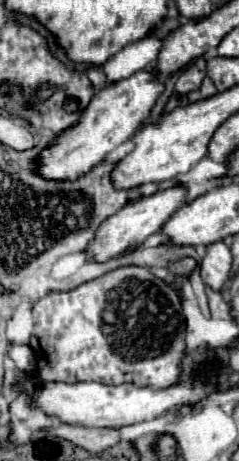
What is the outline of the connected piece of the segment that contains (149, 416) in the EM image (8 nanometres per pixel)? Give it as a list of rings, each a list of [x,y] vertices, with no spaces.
[[[198,349],[196,353],[184,353],[180,377],[172,387],[150,389],[138,387],[134,383],[122,385],[104,385],[104,383],[40,383],[34,391],[34,405],[44,413],[62,419],[70,425],[84,427],[124,427],[142,421],[158,419],[170,413],[174,407],[196,405],[212,393],[220,393],[220,349]]]

